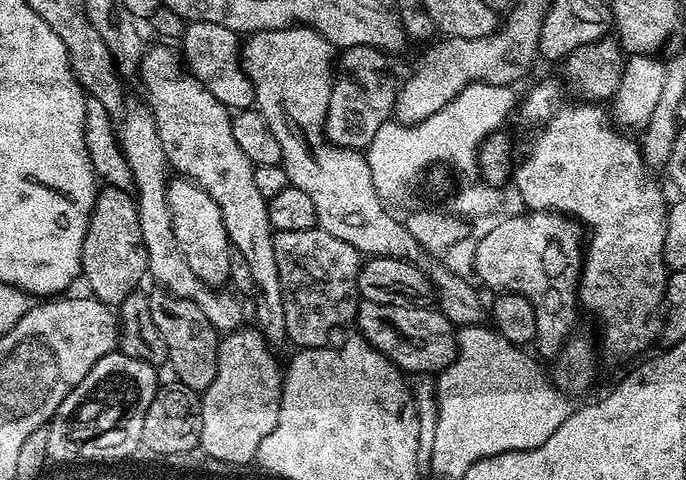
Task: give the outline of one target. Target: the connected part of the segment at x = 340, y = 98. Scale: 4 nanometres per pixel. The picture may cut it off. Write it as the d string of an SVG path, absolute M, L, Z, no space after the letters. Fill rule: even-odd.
M346 48L334 68L324 137L339 148L367 149L380 127L389 123L396 107L398 79L388 69L389 57L378 48Z

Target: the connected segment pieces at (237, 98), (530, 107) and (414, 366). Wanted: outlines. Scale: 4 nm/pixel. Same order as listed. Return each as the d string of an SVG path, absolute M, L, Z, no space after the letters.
M205 20L191 21L185 27L182 37L182 60L187 71L196 77L218 102L222 102L229 110L243 110L253 107L256 90L252 79L244 70L242 63L242 40L237 33L226 30L226 26L218 26L218 22Z
M544 80L541 82L541 84L536 84L533 86L532 89L529 90L528 92L528 97L525 98L525 100L522 100L522 108L524 104L524 116L528 120L541 120L544 125L541 126L540 128L540 133L537 134L536 137L533 138L532 140L532 149L529 150L528 153L525 154L524 156L524 161L517 163L514 168L514 184L516 180L516 192L518 195L520 195L520 200L522 203L525 205L523 206L525 209L531 210L533 212L558 212L561 213L577 222L579 222L583 227L586 229L586 247L583 249L582 252L582 263L580 265L580 287L578 289L578 304L581 309L584 308L586 311L589 312L590 315L593 316L594 319L597 320L598 323L600 323L600 340L599 343L602 345L604 343L604 348L606 351L609 352L610 355L612 356L636 356L639 357L641 354L647 353L649 349L647 350L648 347L651 346L652 343L655 342L655 340L658 340L658 337L661 335L662 332L662 320L659 315L655 316L655 312L658 311L659 313L661 311L662 305L664 304L664 292L668 288L668 278L670 275L670 269L668 266L668 263L664 261L664 243L666 242L666 230L668 229L668 210L669 210L669 205L667 203L664 204L664 192L662 189L659 188L658 185L656 185L656 180L653 175L653 173L650 171L649 167L647 164L644 162L643 154L641 152L641 145L637 143L636 140L632 141L630 137L631 135L625 134L615 123L608 124L608 120L610 121L610 116L607 111L604 112L599 103L596 102L579 102L580 104L560 104L560 88L556 84L551 84L550 81Z
M363 301L356 309L355 327L360 327L359 335L370 346L374 346L383 356L388 357L397 368L411 374L439 374L447 368L448 363L456 358L456 332L454 325L440 313L435 306L419 304L383 304L382 302Z

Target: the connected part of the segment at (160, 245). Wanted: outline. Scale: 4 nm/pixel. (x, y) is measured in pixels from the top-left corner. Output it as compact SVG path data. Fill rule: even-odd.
M129 99L124 106L124 119L118 124L120 148L124 152L126 162L130 166L132 188L138 210L138 226L142 226L142 242L148 259L148 276L156 279L161 289L173 292L187 300L193 300L206 314L206 318L216 328L217 333L227 334L239 327L244 316L237 297L231 291L219 296L217 289L210 284L203 284L190 270L182 250L178 246L178 238L174 238L174 222L170 218L168 205L168 185L170 169L166 150L162 150L162 138L158 138L158 126L154 122L154 114L147 103Z

